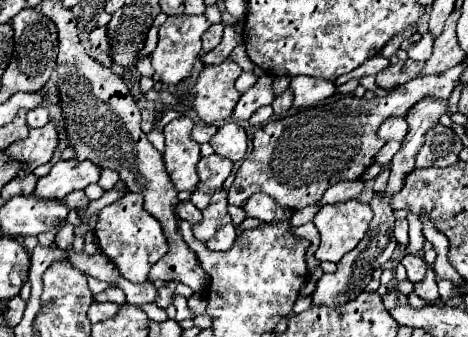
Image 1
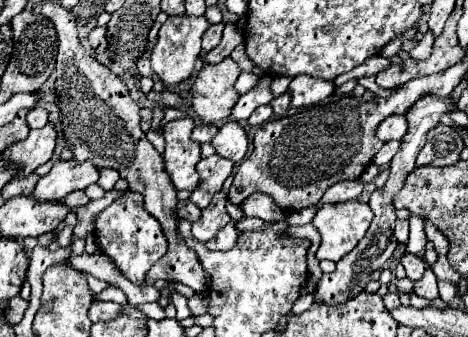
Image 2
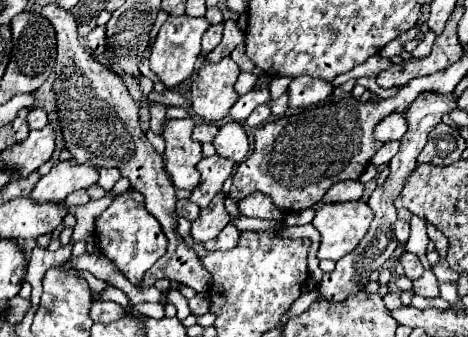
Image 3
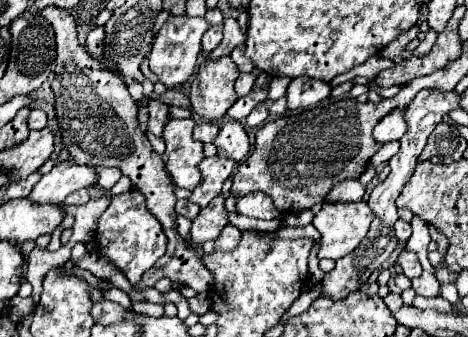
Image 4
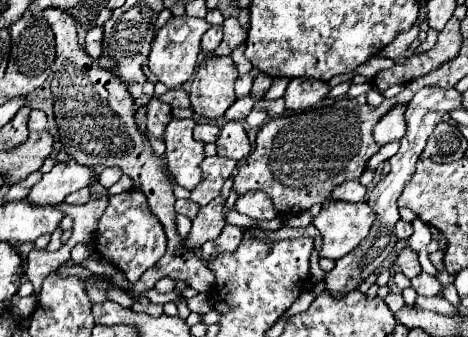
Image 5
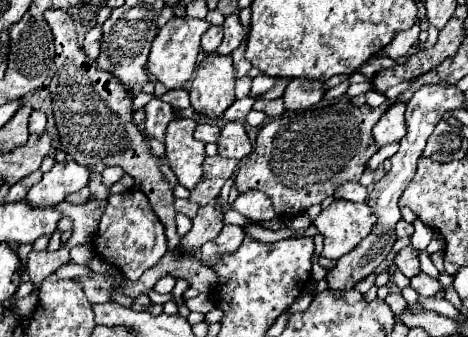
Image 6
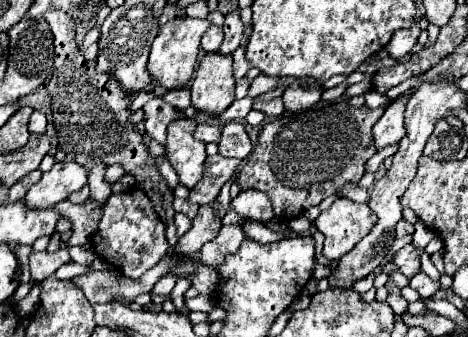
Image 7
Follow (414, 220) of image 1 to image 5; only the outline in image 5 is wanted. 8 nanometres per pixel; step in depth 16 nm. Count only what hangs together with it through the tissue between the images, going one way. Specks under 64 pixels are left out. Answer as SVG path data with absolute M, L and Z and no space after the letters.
M419 218L412 221L413 234L409 238L408 247L415 251L418 255L422 271L432 274L436 277L437 269L428 258L427 247L432 240L429 227Z

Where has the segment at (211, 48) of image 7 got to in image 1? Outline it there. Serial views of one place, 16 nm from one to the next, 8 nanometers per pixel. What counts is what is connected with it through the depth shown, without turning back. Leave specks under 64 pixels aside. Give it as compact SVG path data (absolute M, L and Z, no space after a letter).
M212 24L212 26L204 32L204 36L202 36L202 52L208 52L208 50L212 50L212 48L216 48L216 46L220 44L220 40L222 40L222 30L224 30L222 24Z

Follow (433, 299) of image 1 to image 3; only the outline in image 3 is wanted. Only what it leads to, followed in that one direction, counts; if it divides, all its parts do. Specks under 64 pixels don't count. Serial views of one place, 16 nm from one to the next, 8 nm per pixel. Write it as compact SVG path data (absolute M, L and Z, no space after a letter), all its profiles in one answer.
M426 270L420 280L414 280L414 292L418 296L424 296L424 298L436 298L438 296L438 280L436 280L436 276L430 270Z

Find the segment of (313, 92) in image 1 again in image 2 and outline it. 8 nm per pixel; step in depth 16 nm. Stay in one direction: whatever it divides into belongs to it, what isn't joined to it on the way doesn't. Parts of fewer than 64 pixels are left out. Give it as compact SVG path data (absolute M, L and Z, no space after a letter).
M296 76L290 82L290 92L292 92L292 108L310 108L316 106L320 100L332 96L336 86L332 82L312 78L312 76Z

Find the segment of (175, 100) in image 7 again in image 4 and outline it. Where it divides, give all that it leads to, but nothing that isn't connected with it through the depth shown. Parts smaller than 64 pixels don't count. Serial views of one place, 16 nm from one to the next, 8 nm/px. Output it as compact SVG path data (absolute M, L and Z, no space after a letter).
M166 90L166 92L160 94L160 96L158 96L156 92L152 92L152 94L150 94L150 100L160 100L162 104L166 102L166 104L170 104L170 106L182 106L182 108L188 108L188 106L190 106L186 94L182 94L180 90Z

